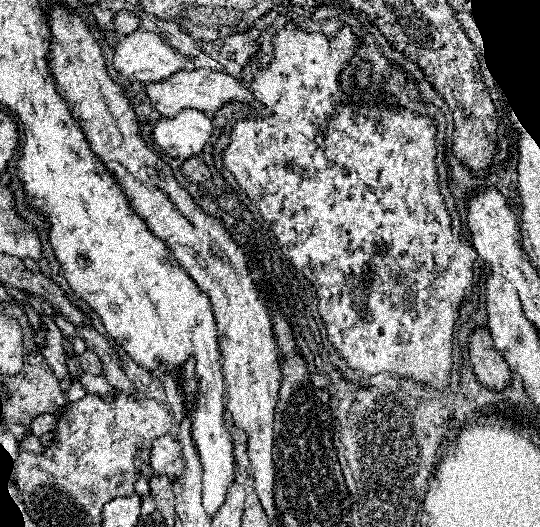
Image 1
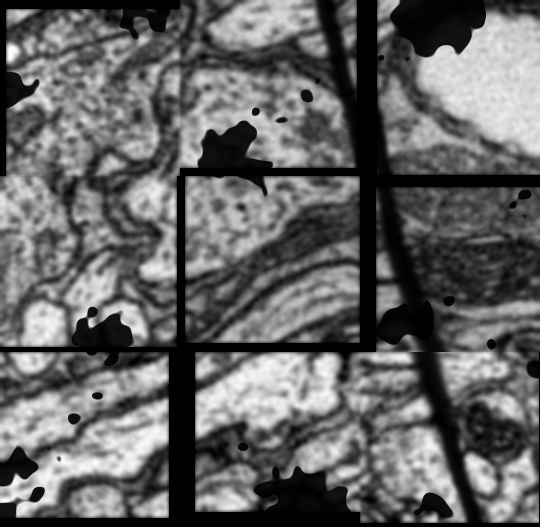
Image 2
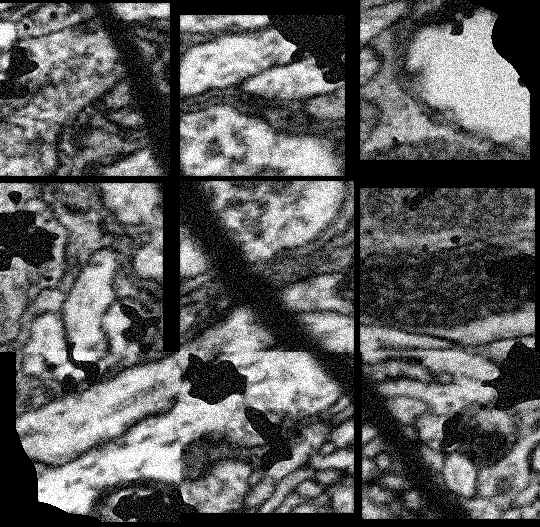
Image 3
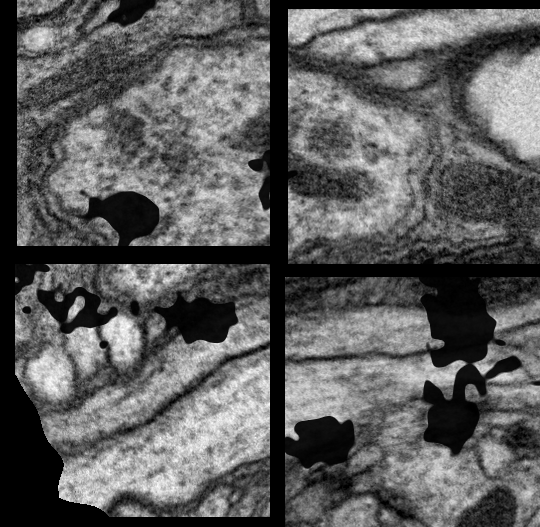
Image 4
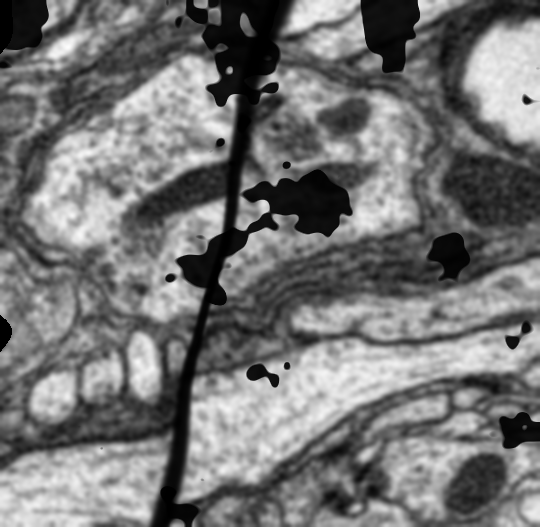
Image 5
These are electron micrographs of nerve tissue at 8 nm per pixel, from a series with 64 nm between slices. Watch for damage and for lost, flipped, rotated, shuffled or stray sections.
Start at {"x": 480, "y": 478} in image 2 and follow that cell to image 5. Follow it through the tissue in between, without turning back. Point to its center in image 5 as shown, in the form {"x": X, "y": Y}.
{"x": 463, "y": 424}

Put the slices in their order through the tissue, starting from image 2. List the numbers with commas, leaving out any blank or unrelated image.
2, 3, 1, 4, 5

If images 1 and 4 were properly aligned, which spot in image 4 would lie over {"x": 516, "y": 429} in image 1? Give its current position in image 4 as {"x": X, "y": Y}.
{"x": 471, "y": 67}

